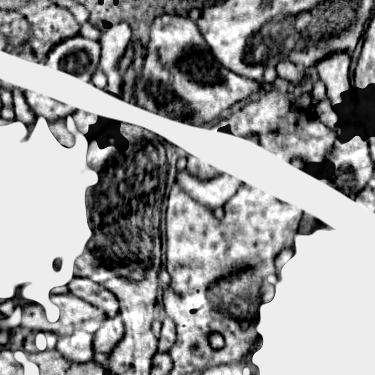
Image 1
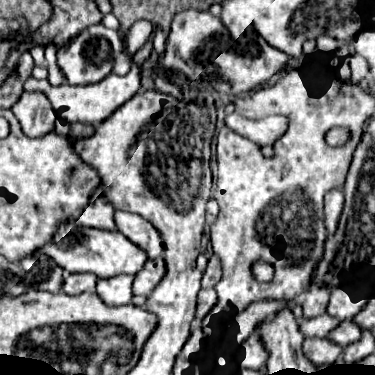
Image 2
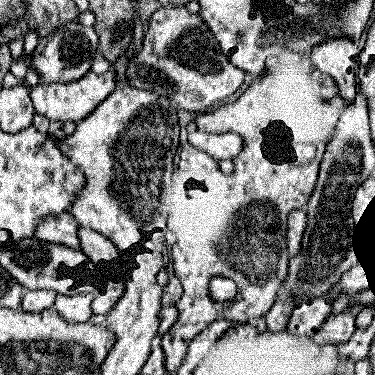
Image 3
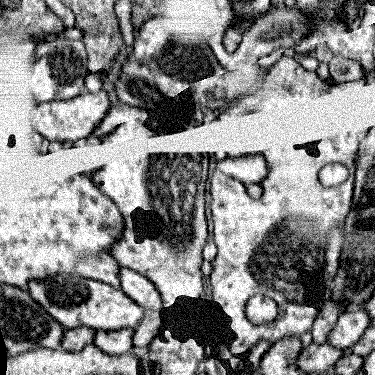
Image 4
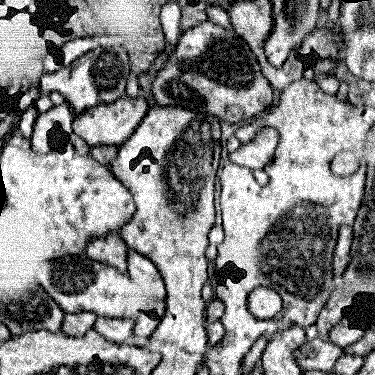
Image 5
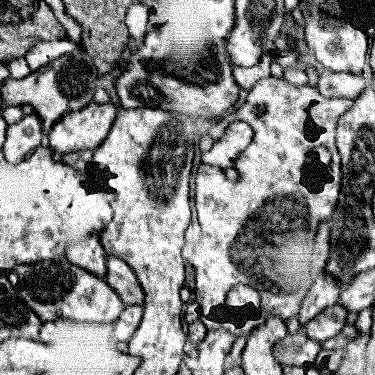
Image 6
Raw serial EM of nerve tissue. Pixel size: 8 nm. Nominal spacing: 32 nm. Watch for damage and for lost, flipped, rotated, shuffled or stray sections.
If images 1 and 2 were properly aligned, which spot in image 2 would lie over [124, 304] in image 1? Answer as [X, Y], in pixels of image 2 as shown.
[172, 241]

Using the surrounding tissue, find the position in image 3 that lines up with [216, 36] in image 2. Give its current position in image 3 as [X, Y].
[197, 33]

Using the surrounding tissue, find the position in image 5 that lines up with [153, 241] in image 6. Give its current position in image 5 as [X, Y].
[176, 239]

